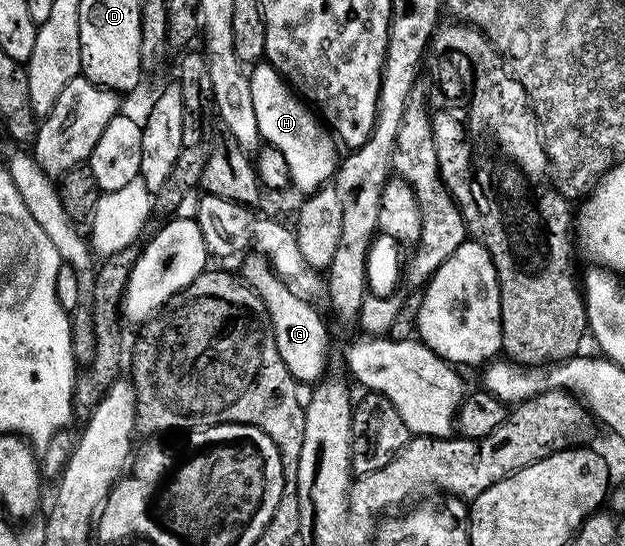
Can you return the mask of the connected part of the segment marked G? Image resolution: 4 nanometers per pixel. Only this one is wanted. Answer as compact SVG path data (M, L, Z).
M252 251L252 254L246 256L240 273L249 288L265 304L280 359L284 360L285 366L290 369L290 374L302 383L317 382L325 374L328 333L317 311L309 304L311 302L281 277L261 252Z

